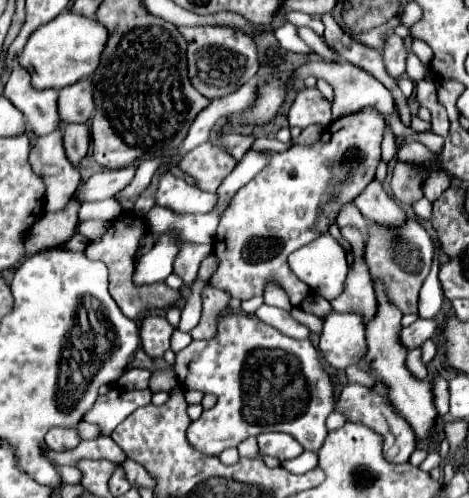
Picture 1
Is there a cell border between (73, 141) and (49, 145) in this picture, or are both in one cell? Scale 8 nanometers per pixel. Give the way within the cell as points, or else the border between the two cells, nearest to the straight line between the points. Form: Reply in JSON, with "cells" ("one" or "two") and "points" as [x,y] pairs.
{"cells":"two","points":[[63,131],[63,147],[64,152],[66,153],[66,158],[70,161],[70,164],[73,164],[75,167],[77,167]]}

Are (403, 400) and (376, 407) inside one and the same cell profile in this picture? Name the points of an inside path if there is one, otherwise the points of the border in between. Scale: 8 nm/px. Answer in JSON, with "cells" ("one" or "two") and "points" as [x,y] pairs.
{"cells":"two","points":[[388,400],[397,410],[397,413],[410,425],[411,431],[414,432],[417,439]]}

